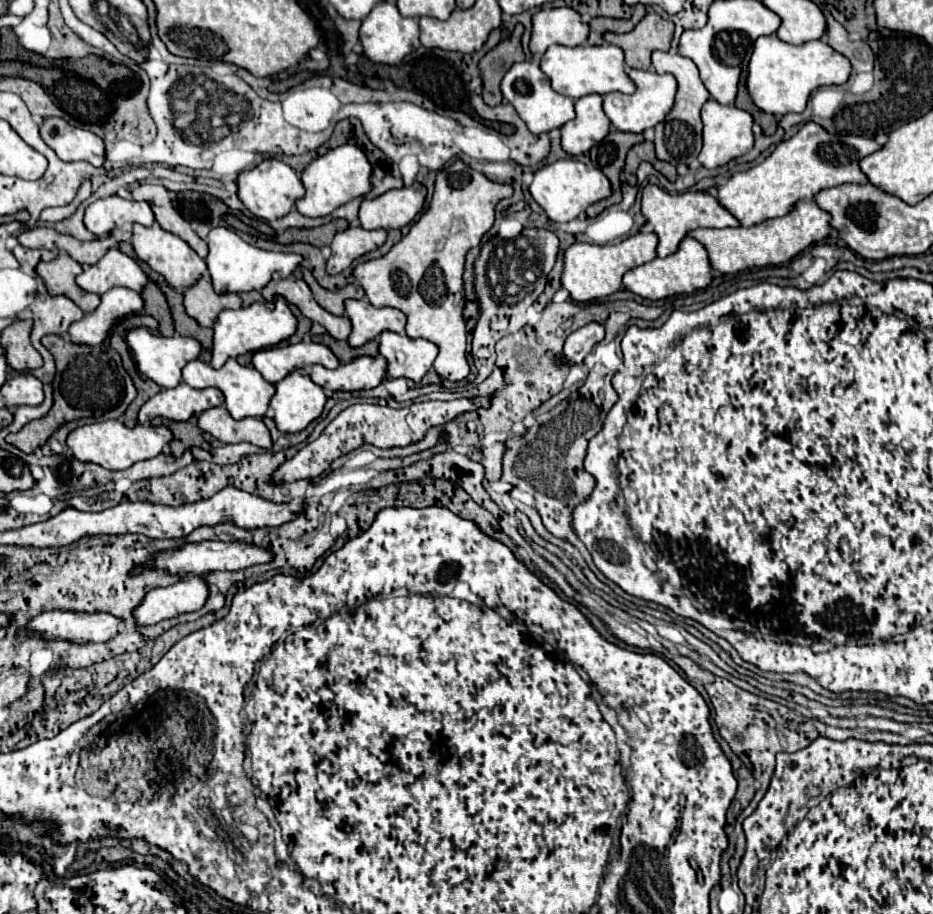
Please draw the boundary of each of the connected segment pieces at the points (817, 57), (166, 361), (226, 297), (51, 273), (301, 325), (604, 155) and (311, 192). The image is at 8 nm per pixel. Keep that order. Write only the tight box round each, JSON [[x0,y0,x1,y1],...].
[[748,34,850,116],[126,328,202,388],[184,274,242,326],[36,252,100,314],[290,306,312,344],[592,130,642,204],[296,144,372,218]]

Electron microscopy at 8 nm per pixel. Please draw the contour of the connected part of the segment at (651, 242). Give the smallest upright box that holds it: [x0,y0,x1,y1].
[560,232,658,302]

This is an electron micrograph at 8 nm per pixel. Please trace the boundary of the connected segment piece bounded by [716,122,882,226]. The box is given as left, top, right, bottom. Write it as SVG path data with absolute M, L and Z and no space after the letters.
M806 122L800 130L790 138L780 142L774 152L764 158L760 164L736 172L730 180L718 186L718 202L724 206L734 218L738 218L740 226L756 226L764 220L778 218L790 212L790 208L804 198L814 198L820 190L840 186L840 184L864 184L868 178L862 174L858 162L880 150L882 146L864 136L832 136L816 122Z

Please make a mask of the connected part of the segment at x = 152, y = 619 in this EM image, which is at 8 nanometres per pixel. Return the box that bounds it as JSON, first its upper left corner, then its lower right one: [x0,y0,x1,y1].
[134,574,210,626]

